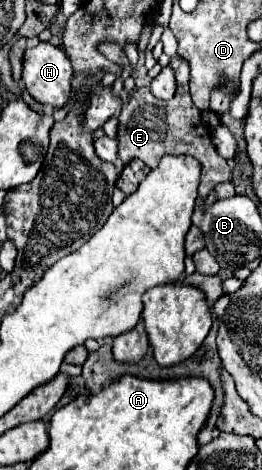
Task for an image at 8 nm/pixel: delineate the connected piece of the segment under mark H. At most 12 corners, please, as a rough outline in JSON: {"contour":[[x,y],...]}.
{"contour":[[40,42],[24,54],[24,84],[40,104],[72,94],[64,50]]}

